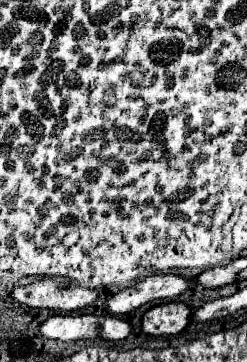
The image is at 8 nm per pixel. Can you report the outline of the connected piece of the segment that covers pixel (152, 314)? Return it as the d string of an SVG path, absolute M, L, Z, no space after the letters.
M168 302L150 308L142 318L142 332L150 336L180 334L192 318L192 308L182 302Z

